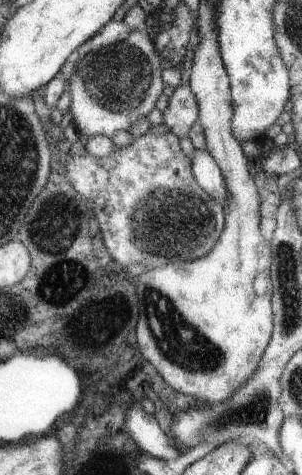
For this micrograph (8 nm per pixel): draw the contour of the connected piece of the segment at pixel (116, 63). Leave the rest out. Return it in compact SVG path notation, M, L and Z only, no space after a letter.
M123 21L106 23L98 35L83 45L68 87L72 97L69 110L79 135L111 138L118 131L129 131L156 107L164 89L157 45L145 31L134 31Z

